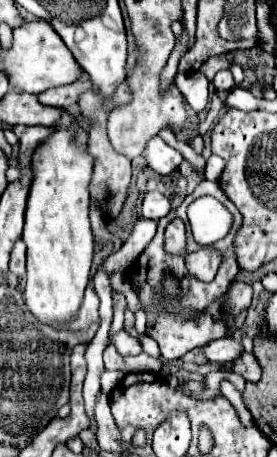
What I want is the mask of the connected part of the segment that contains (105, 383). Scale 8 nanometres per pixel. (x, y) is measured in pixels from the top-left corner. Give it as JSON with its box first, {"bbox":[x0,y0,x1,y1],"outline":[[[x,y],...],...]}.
{"bbox":[101,371,123,393],"outline":[[[103,371],[101,375],[101,389],[105,393],[113,391],[113,387],[117,387],[117,383],[123,379],[123,373],[121,371]]]}

